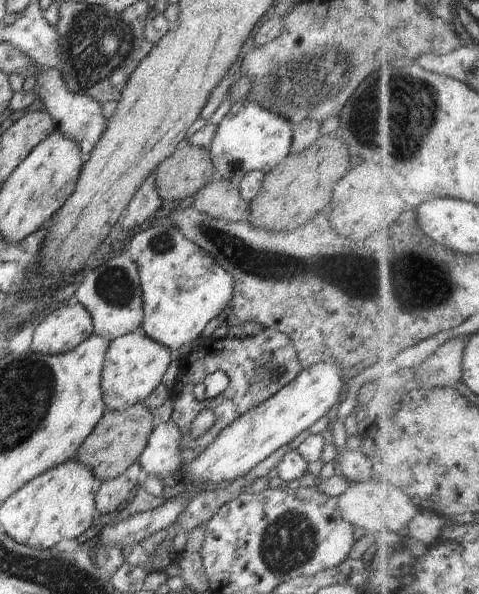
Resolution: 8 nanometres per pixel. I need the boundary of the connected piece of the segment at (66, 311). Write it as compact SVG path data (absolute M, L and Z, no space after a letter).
M77 302L59 307L33 333L31 352L65 354L94 333L92 318Z

